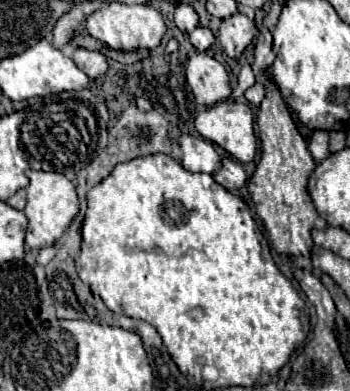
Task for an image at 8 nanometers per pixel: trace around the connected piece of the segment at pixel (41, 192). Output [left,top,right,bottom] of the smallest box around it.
[25,170,79,250]

